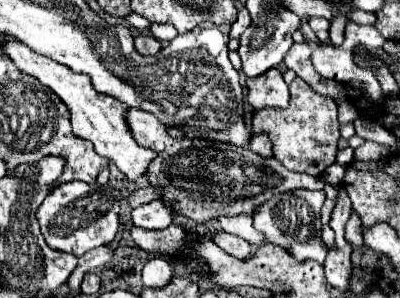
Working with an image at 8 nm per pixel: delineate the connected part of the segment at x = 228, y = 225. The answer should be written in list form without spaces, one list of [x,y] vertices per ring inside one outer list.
[[[230,217],[230,219],[218,219],[218,223],[220,223],[220,227],[222,227],[226,233],[238,235],[238,237],[246,239],[248,243],[264,241],[262,233],[258,233],[258,231],[252,227],[252,219],[250,219],[250,217]]]

